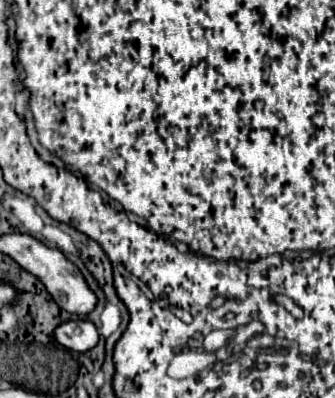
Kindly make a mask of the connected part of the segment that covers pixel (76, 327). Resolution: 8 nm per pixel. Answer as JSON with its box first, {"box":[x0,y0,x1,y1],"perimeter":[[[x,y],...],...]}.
{"box":[54,319,98,353],"perimeter":[[[74,319],[74,321],[60,323],[54,329],[54,337],[66,349],[74,349],[80,353],[92,349],[98,343],[98,331],[94,323],[90,323],[88,319]]]}

